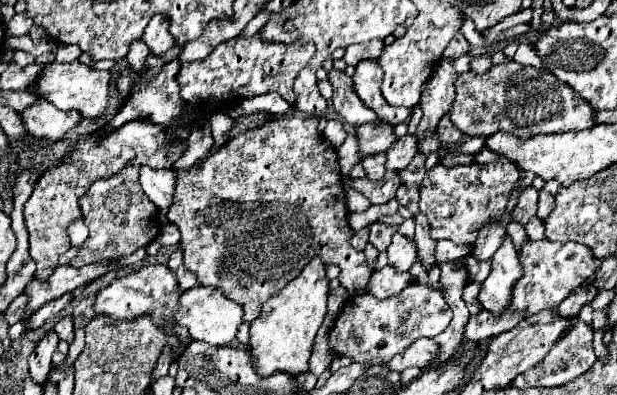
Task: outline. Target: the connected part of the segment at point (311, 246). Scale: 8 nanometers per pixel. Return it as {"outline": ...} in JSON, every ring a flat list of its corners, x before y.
{"outline":[[283,116,277,122,263,124,227,140,197,166,173,170,177,182,167,218,181,230,183,264,197,276,199,284,219,288,241,304,245,322,255,320,261,306,299,276,303,266,317,254,325,264,337,264,341,268,339,282,351,296,365,292,371,278,365,256,349,244,353,230,347,224,345,190,339,180,337,154,335,148,319,136,317,122,315,116]]}

